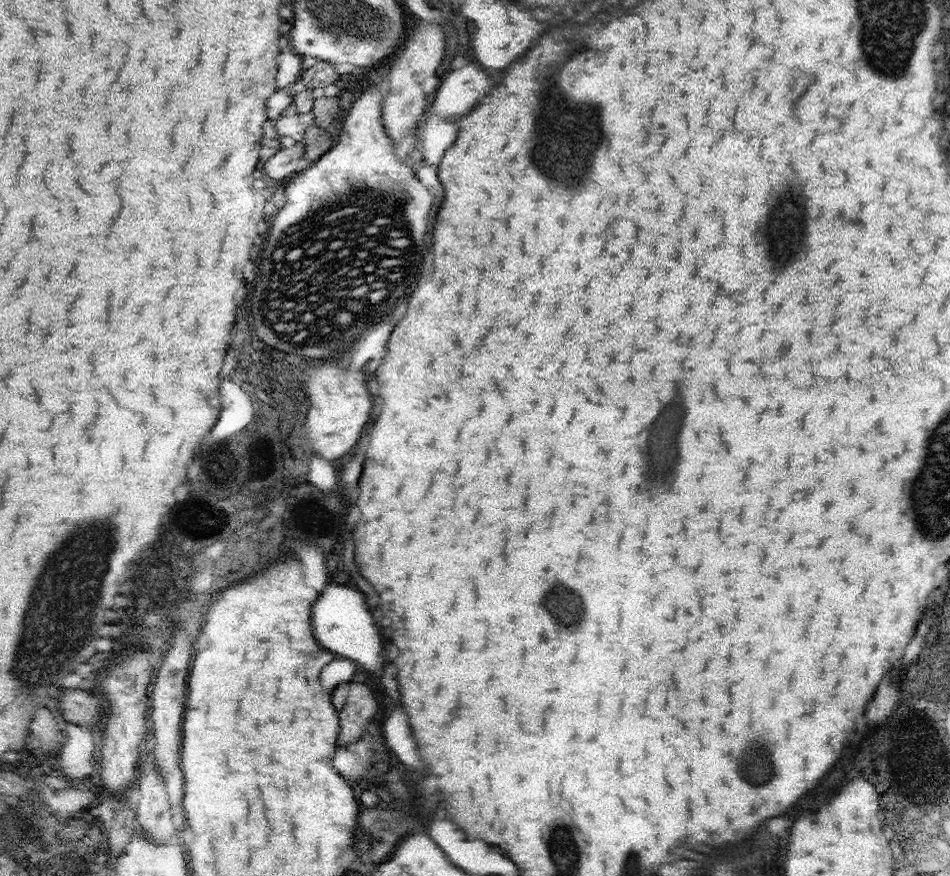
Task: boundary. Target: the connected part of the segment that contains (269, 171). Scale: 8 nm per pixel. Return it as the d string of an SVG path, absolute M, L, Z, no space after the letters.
M295 144L289 148L279 148L267 162L265 162L265 174L267 178L279 180L289 174L297 174L303 166L303 154L305 154L305 144Z

